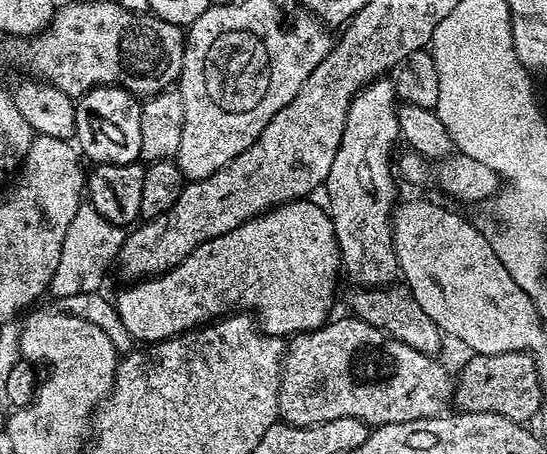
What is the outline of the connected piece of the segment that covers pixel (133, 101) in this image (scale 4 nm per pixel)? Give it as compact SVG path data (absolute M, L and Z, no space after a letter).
M96 87L93 91L79 96L74 139L81 156L85 160L93 159L91 162L96 165L137 162L142 149L140 108L137 96L124 87Z

